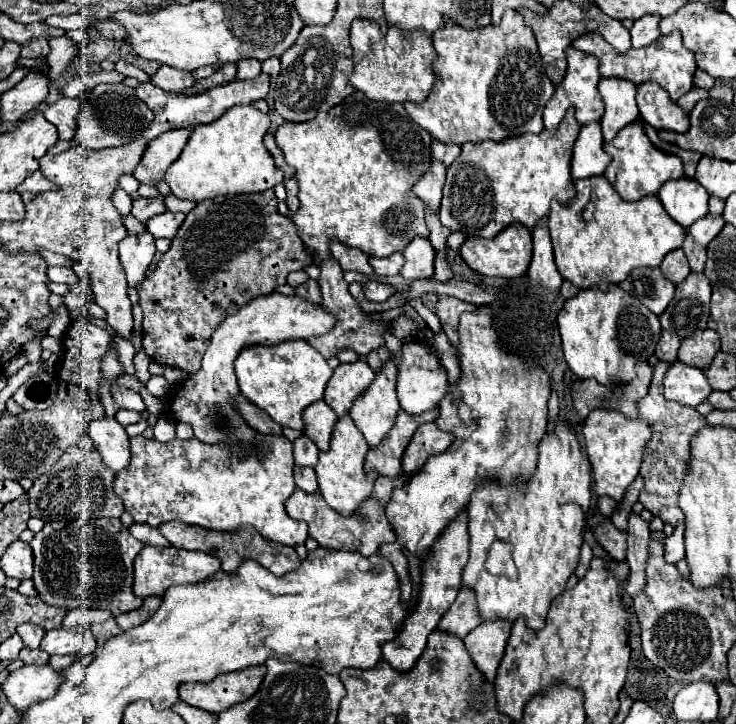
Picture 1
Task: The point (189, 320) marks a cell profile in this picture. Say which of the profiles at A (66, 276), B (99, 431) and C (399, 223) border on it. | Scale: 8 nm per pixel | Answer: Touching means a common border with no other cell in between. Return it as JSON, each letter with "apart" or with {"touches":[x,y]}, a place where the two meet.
{"A":"apart","B":"apart","C":{"touches":[301,237]}}

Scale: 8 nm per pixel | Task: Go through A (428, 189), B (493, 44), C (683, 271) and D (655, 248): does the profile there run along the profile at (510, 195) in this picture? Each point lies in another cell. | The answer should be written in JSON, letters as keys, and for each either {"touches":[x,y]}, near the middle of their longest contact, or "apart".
{"A":{"touches":[442,191]},"B":{"touches":[502,140]},"C":"apart","D":{"touches":[560,202]}}

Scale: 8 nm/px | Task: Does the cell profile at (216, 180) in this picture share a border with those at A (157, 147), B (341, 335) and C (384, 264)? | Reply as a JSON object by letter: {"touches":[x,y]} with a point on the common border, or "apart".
{"A":{"touches":[178,156]},"B":"apart","C":"apart"}

